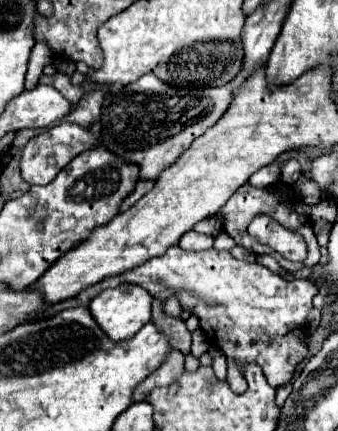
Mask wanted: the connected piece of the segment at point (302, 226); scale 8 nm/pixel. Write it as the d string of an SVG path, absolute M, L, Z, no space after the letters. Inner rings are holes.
M245 183L243 187L237 189L237 193L231 195L231 199L223 205L223 209L219 209L217 215L223 217L223 227L225 227L225 231L235 239L237 245L241 245L241 247L247 249L247 251L253 251L255 255L271 255L271 257L277 259L277 263L279 263L283 269L287 269L287 271L297 271L297 269L303 269L303 267L313 267L313 265L317 265L321 253L319 253L319 245L317 245L317 239L315 239L315 233L313 233L313 227L311 227L309 217L297 215L297 213L293 211L293 205L295 205L295 203L297 203L295 197L291 197L291 201L289 201L289 199L283 199L283 197L279 197L279 195L271 193L271 191L267 191L267 189L257 189L257 187L251 187L251 185ZM257 215L269 215L273 221L277 221L277 223L283 225L285 229L299 233L299 235L305 239L305 243L307 243L307 259L305 259L305 261L299 261L299 263L293 263L293 261L281 257L281 255L279 255L277 251L273 251L271 247L265 247L265 245L261 245L259 241L255 241L251 235L247 235L247 225L249 225L251 219L257 217Z

